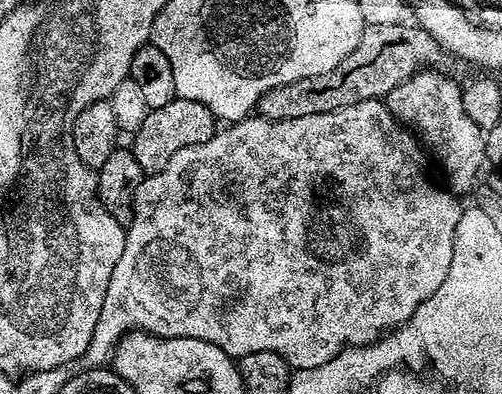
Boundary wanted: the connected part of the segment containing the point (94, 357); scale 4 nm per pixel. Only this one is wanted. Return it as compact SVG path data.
M380 99L359 101L355 105L315 113L311 117L241 119L222 126L199 145L179 149L179 153L167 161L167 169L146 175L139 189L132 191L131 218L125 232L123 257L119 257L119 265L115 265L111 281L107 281L103 313L99 313L91 345L87 345L81 354L80 366L85 369L106 366L113 358L117 343L129 331L150 331L165 339L191 337L207 341L211 345L219 345L219 349L231 357L264 351L279 353L279 357L289 362L290 368L298 371L327 365L327 361L347 347L364 347L366 343L377 342L383 333L408 321L415 309L419 309L419 305L427 301L427 297L431 297L439 285L443 285L443 277L447 277L447 269L451 269L455 229L463 207L452 199L454 196L448 190L443 191L429 180L429 167L425 164L424 154L426 152L414 132L402 125Z

